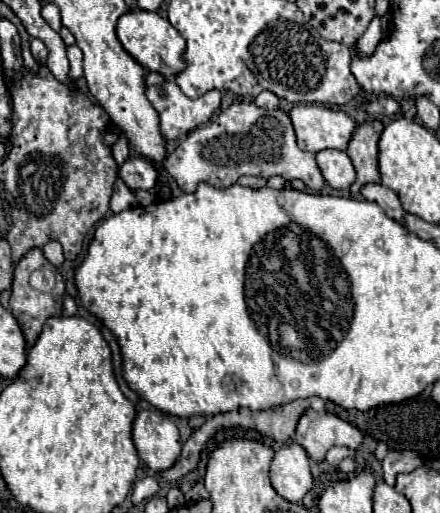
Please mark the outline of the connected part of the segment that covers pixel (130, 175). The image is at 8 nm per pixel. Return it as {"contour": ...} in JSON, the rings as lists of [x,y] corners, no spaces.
{"contour":[[[128,158],[122,166],[118,176],[124,180],[124,184],[132,190],[152,190],[158,182],[158,172],[146,158]]]}

